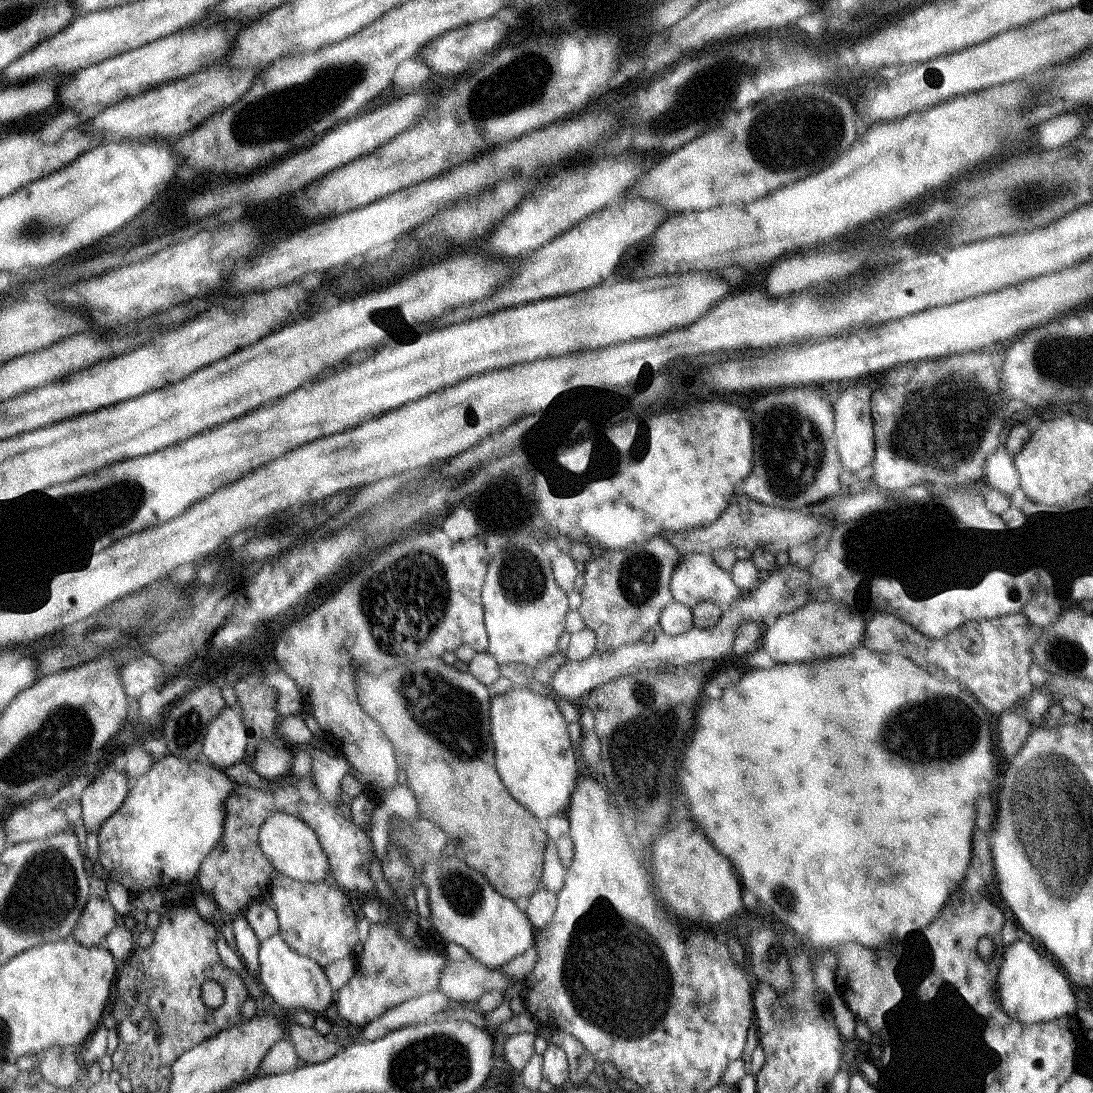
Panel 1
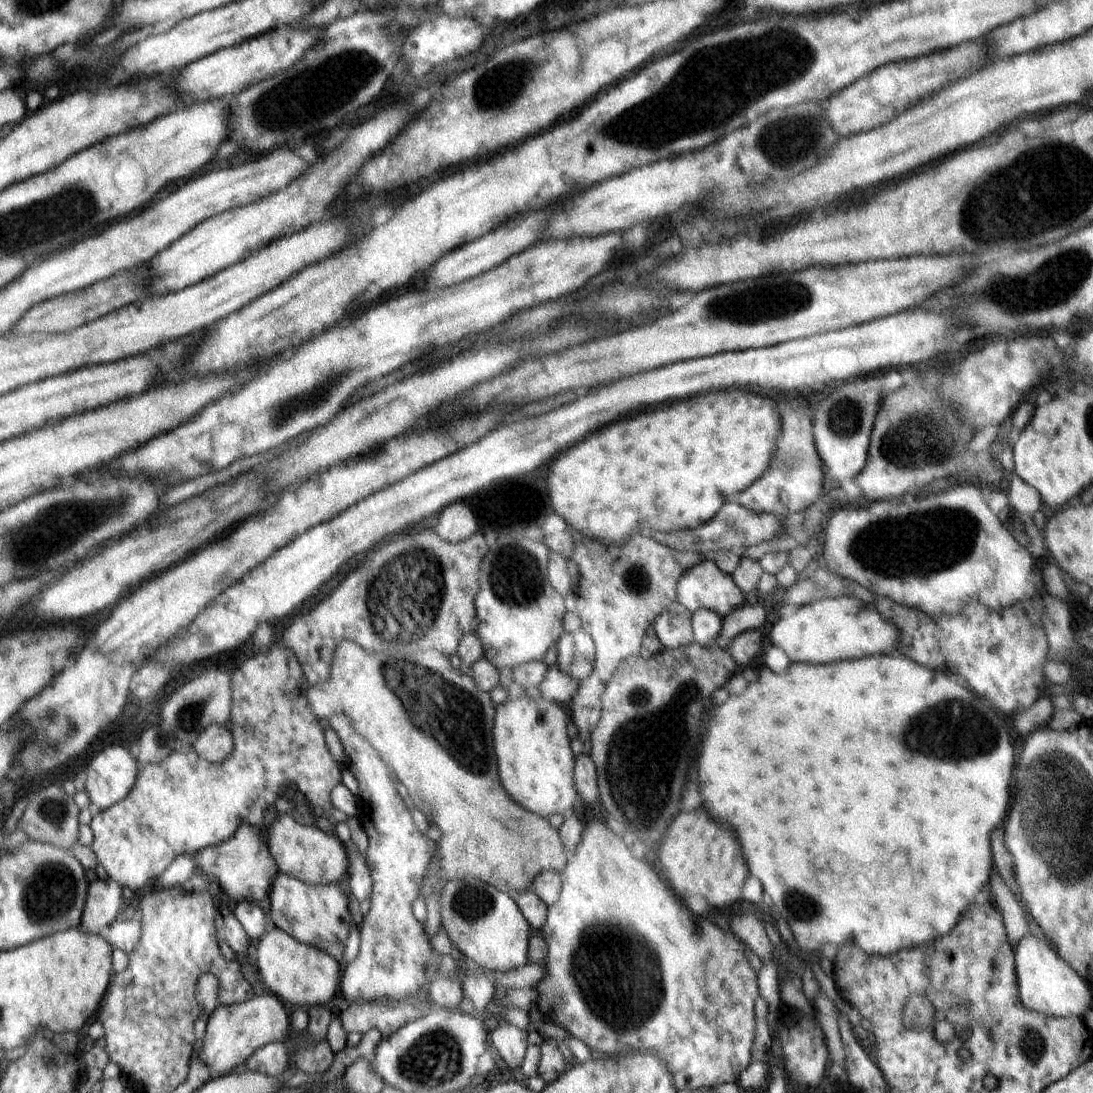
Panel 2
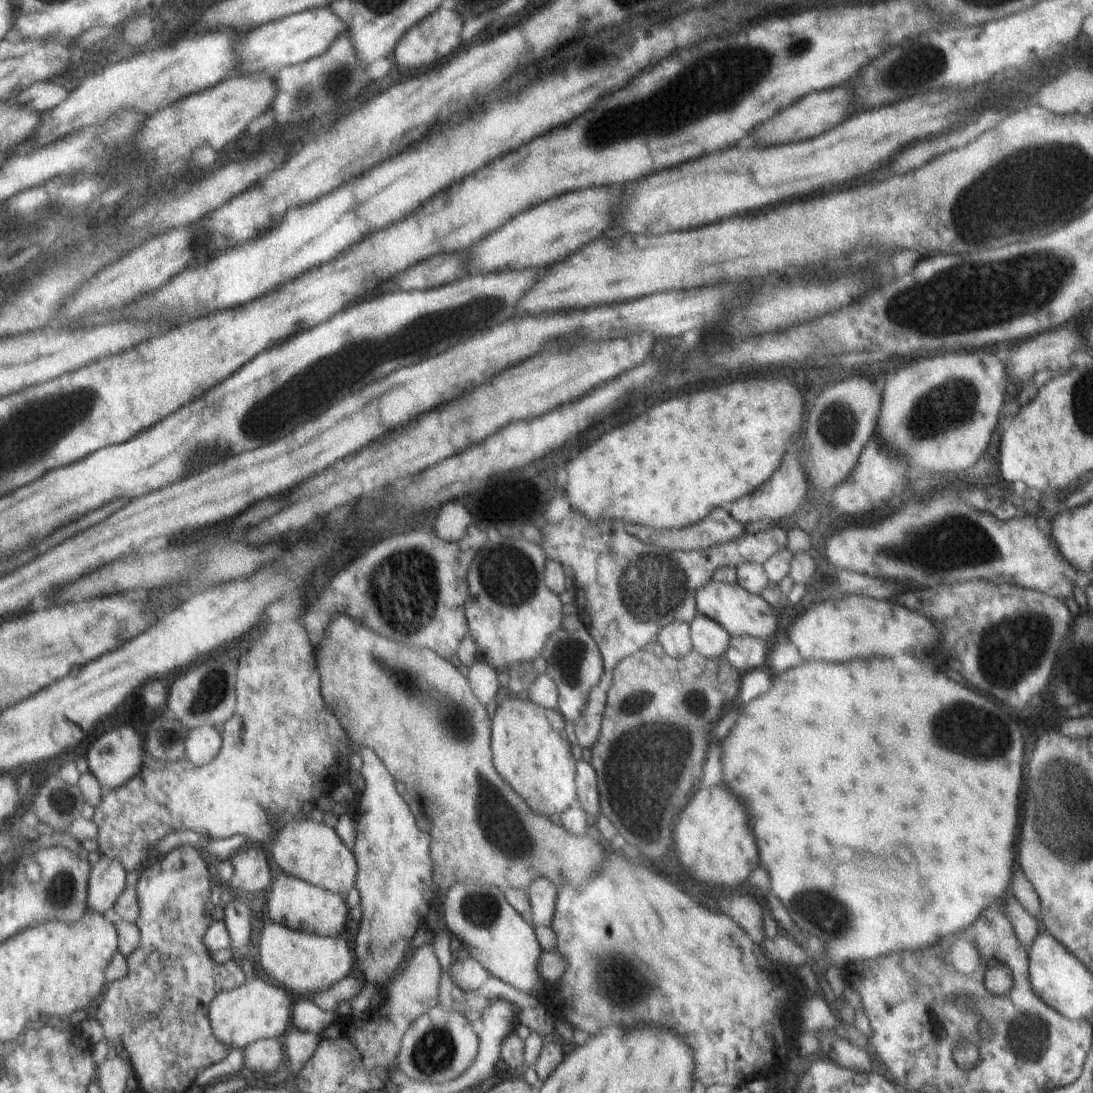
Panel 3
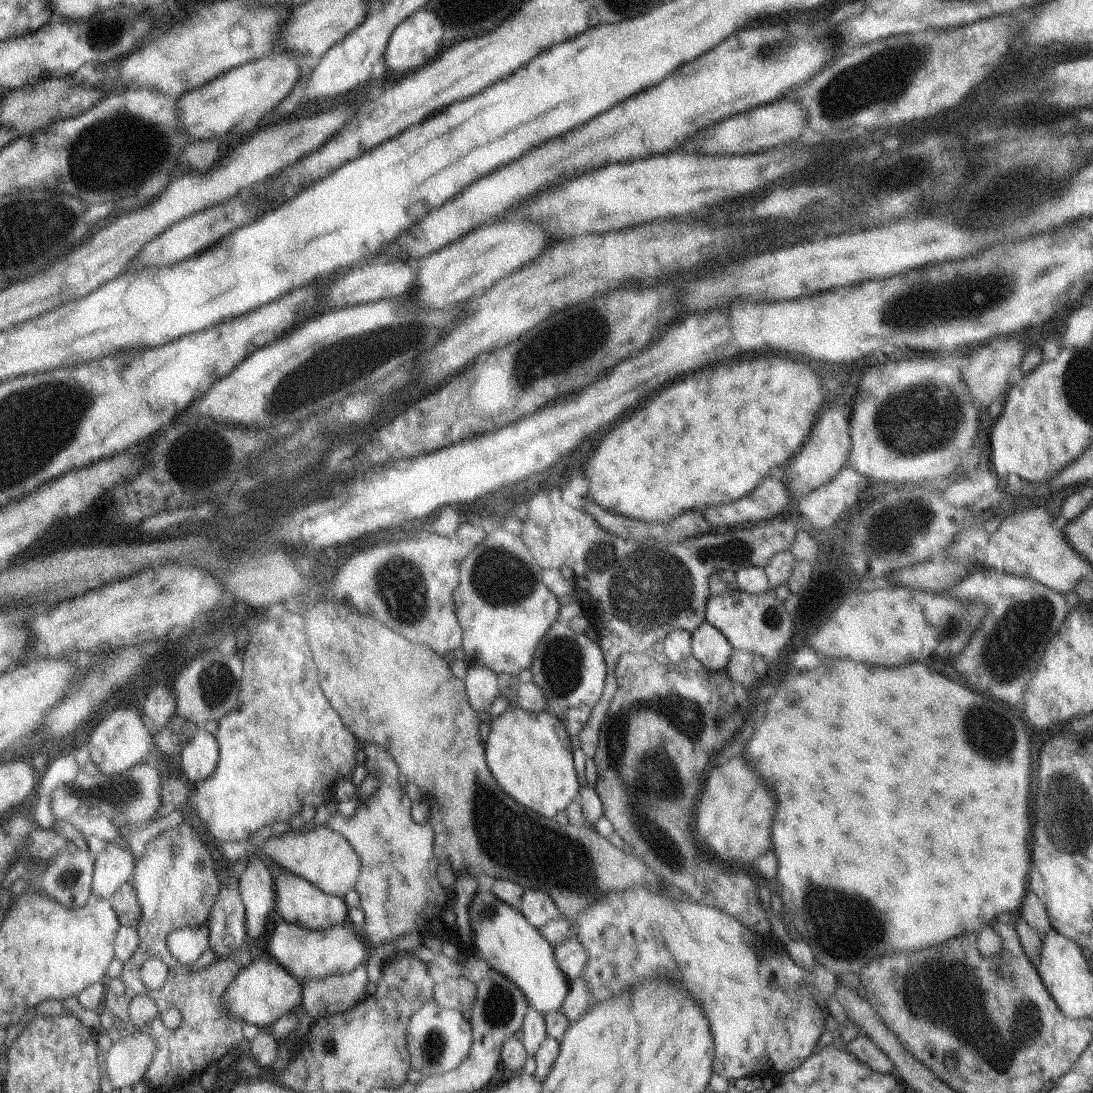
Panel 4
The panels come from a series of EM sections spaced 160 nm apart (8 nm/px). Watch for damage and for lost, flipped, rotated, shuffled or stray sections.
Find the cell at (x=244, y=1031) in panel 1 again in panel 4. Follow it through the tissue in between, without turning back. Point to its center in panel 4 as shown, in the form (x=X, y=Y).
(x=264, y=991)

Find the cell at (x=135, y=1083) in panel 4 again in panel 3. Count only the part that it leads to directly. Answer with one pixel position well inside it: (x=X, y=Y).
(x=116, y=1076)

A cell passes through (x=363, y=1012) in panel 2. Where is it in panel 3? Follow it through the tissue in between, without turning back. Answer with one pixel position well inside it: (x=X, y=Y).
(x=307, y=1017)

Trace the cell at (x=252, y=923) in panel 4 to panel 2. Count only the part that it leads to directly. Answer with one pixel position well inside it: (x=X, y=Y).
(x=243, y=867)

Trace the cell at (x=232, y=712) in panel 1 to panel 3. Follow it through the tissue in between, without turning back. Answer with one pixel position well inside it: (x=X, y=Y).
(x=203, y=744)

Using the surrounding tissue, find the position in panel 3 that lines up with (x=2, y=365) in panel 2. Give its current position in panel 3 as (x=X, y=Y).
(x=2, y=365)

